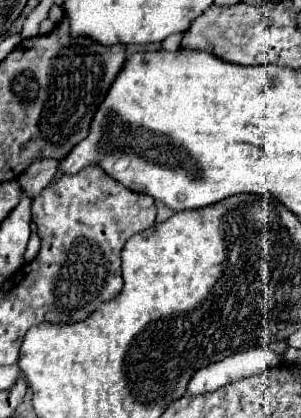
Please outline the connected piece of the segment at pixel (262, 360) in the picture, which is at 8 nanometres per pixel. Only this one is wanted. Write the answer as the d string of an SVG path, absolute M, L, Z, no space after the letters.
M270 348L244 350L244 354L234 354L230 358L224 358L222 362L198 370L198 374L194 374L194 378L188 382L188 394L198 396L198 394L214 392L224 384L236 382L246 376L268 372L280 364L282 360Z

